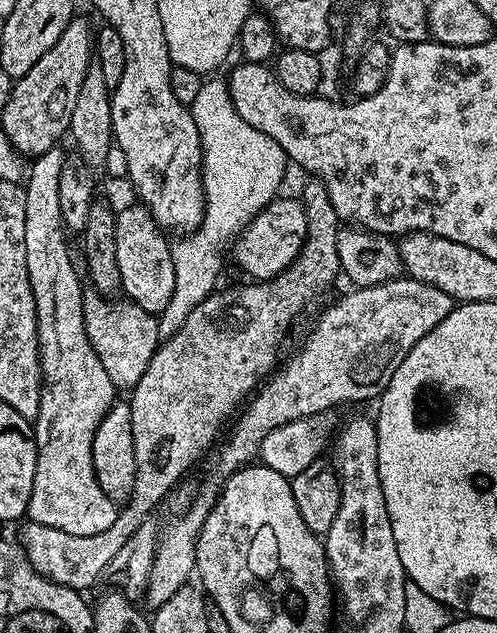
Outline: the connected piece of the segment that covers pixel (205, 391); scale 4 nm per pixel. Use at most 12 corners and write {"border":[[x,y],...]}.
{"border":[[303,185],[306,240],[274,279],[215,290],[129,392],[136,485],[99,535],[21,524],[79,593],[275,370],[340,279],[340,220]]}

